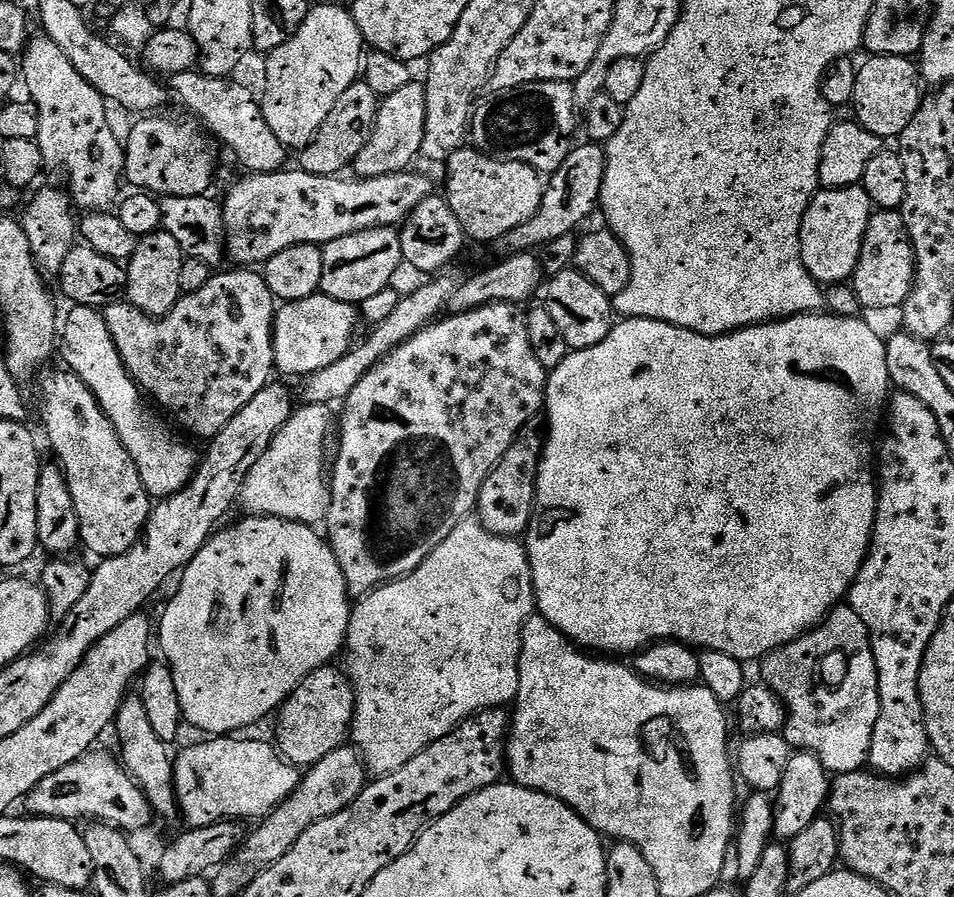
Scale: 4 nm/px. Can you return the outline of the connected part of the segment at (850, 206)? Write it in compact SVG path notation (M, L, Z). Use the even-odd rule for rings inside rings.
M862 186L824 188L817 191L808 203L808 209L802 218L800 253L806 270L810 270L810 274L821 286L843 285L851 281L858 266L862 238L873 211L872 199Z

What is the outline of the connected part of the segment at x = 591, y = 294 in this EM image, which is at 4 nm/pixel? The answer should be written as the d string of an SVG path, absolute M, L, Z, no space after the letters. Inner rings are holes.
M575 267L551 273L540 285L538 300L554 317L554 323L558 330L562 330L562 338L566 338L569 349L598 346L598 342L610 334L614 323L613 297L594 286L594 282L590 282L590 278L586 278Z

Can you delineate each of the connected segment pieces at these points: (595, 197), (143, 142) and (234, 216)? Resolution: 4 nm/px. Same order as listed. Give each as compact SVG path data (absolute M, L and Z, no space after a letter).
M591 142L583 143L577 143L560 163L558 170L547 177L544 197L534 218L530 218L507 236L506 244L509 244L512 252L540 250L545 244L554 242L554 238L571 236L592 211L597 211L604 177L605 149Z
M164 114L145 115L132 125L124 149L127 183L132 183L133 189L164 196L205 195L216 176L217 141L205 131L199 119L179 120L176 116L160 115Z
M281 170L278 172L254 172L244 174L244 177L229 190L228 197L223 197L224 231L222 233L222 239L229 261L237 260L237 262L240 263L237 265L240 266L263 266L267 260L274 258L274 254L282 254L282 250L290 250L290 246L298 246L299 244L318 244L323 246L343 236L349 236L354 232L363 232L367 228L396 228L403 224L404 220L414 210L414 206L418 206L418 202L422 202L427 196L433 195L434 192L431 182L428 181L426 177L419 176L416 170L395 172L394 174L382 174L381 176L351 178L352 180L344 180L345 177L343 175L319 176L318 174L310 174L303 170L295 170L296 172L288 171L289 170Z

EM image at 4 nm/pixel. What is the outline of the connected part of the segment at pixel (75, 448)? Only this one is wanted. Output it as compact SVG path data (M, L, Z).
M67 370L43 373L44 381L40 384L40 408L44 411L44 428L48 431L48 444L56 451L55 459L64 469L64 477L70 486L74 498L74 510L78 510L80 523L80 544L88 547L96 558L107 558L126 554L130 546L138 542L143 534L148 516L154 507L153 497L148 495L146 486L134 466L134 458L122 446L122 438L114 430L110 418L94 398L94 394L82 382L79 376Z

